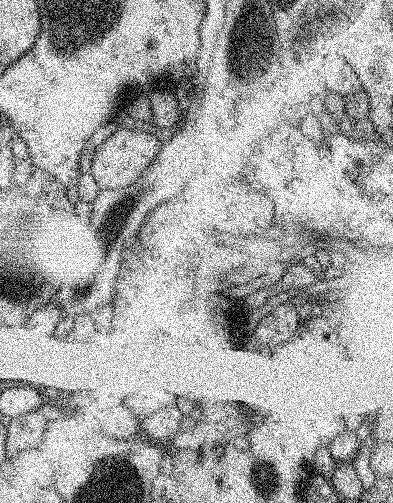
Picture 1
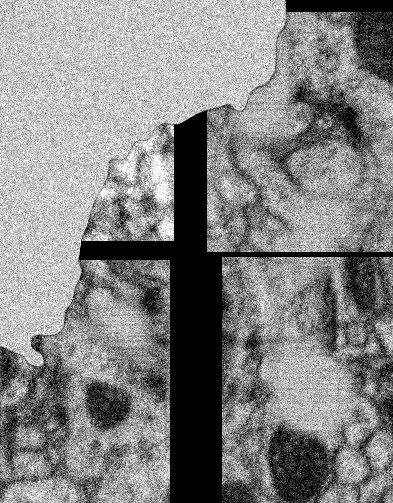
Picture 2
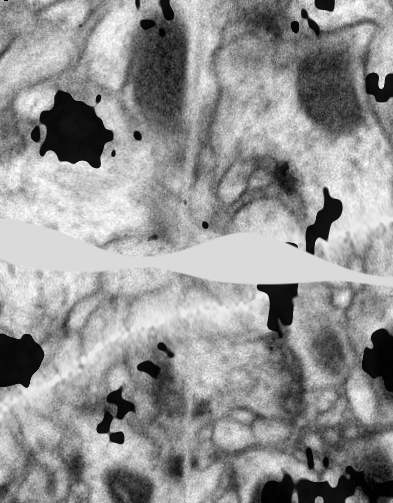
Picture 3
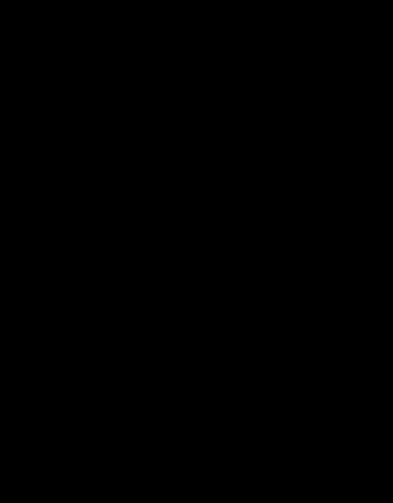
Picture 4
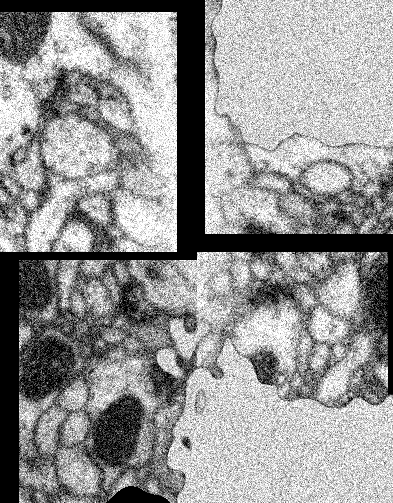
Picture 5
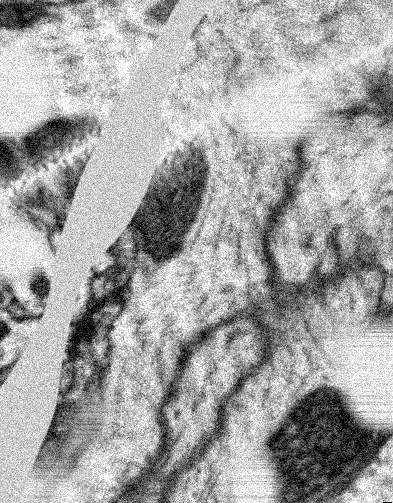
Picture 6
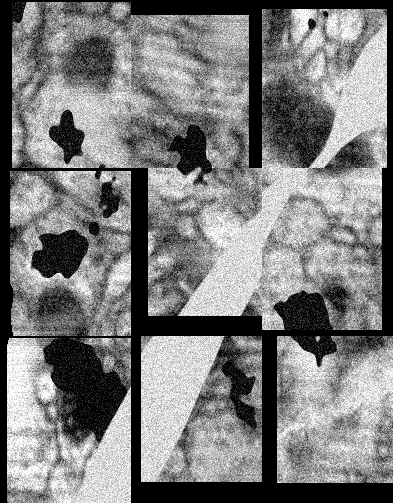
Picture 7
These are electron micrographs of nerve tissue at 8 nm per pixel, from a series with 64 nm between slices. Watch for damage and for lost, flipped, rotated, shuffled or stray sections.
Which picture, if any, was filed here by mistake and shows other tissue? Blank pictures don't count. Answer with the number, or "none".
6

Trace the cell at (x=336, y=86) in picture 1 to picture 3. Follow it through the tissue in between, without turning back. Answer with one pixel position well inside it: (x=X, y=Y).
(x=34, y=101)

